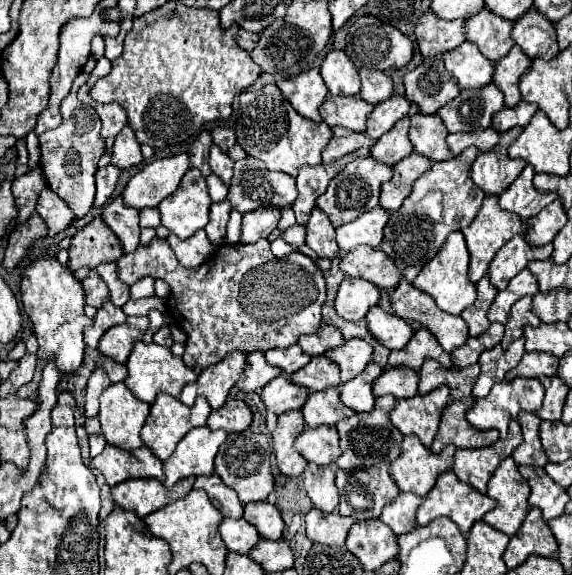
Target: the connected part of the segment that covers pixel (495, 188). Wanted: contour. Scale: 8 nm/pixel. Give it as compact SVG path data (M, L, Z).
M514 127L502 133L496 147L492 147L488 153L480 153L474 159L470 167L470 177L486 195L504 193L512 185L512 181L522 173L526 161L508 157L508 147L518 139L520 133L522 127Z

